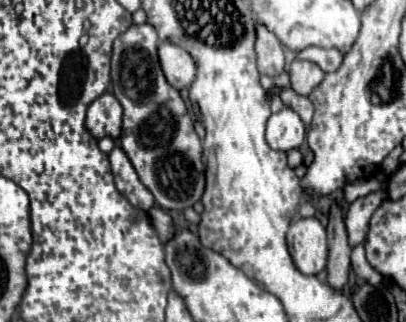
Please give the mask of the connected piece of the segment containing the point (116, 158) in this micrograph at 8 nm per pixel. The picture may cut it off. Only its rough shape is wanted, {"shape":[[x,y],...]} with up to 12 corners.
{"shape":[[122,147],[110,151],[116,189],[138,209],[154,197],[140,183]]}

